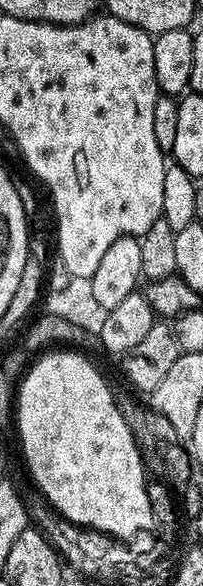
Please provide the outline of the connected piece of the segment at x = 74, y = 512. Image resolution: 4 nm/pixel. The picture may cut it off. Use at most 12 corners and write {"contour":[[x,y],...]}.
{"contour":[[54,349],[16,396],[38,491],[113,537],[154,521],[111,384]]}

